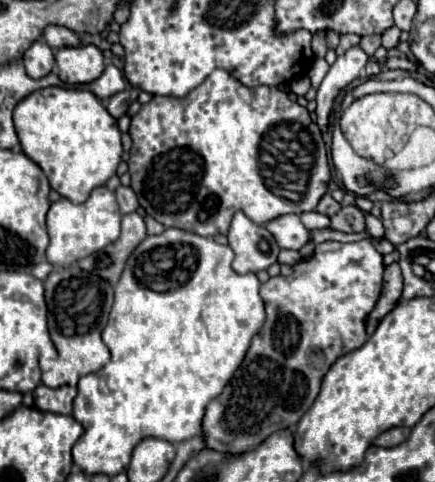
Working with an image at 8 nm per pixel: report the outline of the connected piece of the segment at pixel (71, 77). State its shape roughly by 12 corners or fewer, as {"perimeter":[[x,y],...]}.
{"perimeter":[[92,44],[56,52],[62,82],[88,84],[104,72]]}

